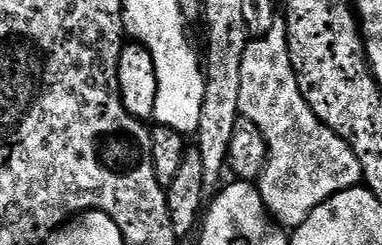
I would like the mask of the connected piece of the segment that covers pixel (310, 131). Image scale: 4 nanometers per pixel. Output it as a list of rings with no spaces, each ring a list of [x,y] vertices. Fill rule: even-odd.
[[[276,18],[266,34],[248,39],[245,56],[241,58],[239,111],[242,119],[253,122],[253,126],[257,126],[257,130],[261,130],[267,143],[267,161],[258,178],[257,187],[268,213],[284,229],[300,228],[305,222],[305,218],[309,218],[309,214],[317,206],[321,206],[326,200],[345,190],[358,188],[364,183],[363,167],[357,154],[353,154],[351,147],[333,130],[329,130],[329,126],[325,126],[319,121],[317,114],[313,114],[309,102],[305,102],[305,98],[297,86],[297,78],[287,49],[286,19]]]

